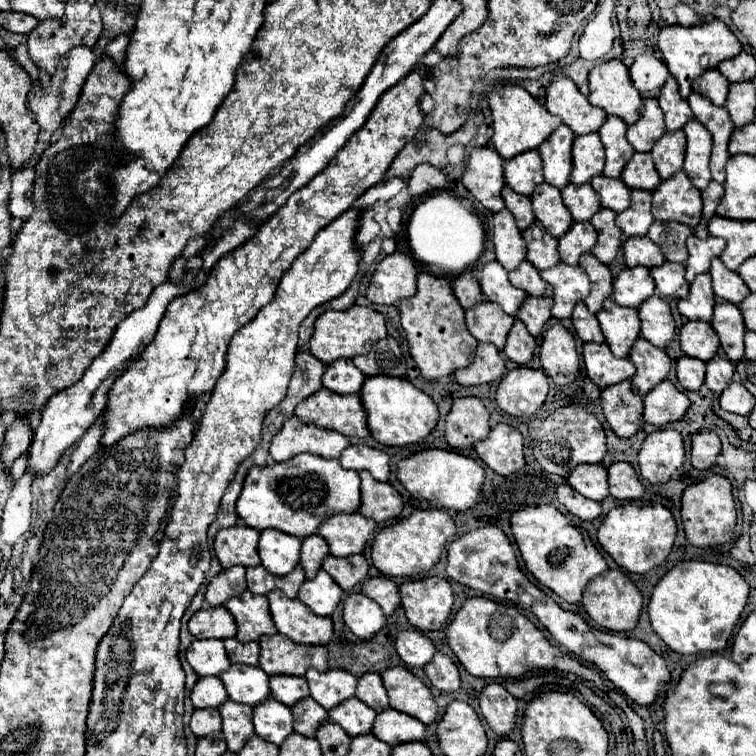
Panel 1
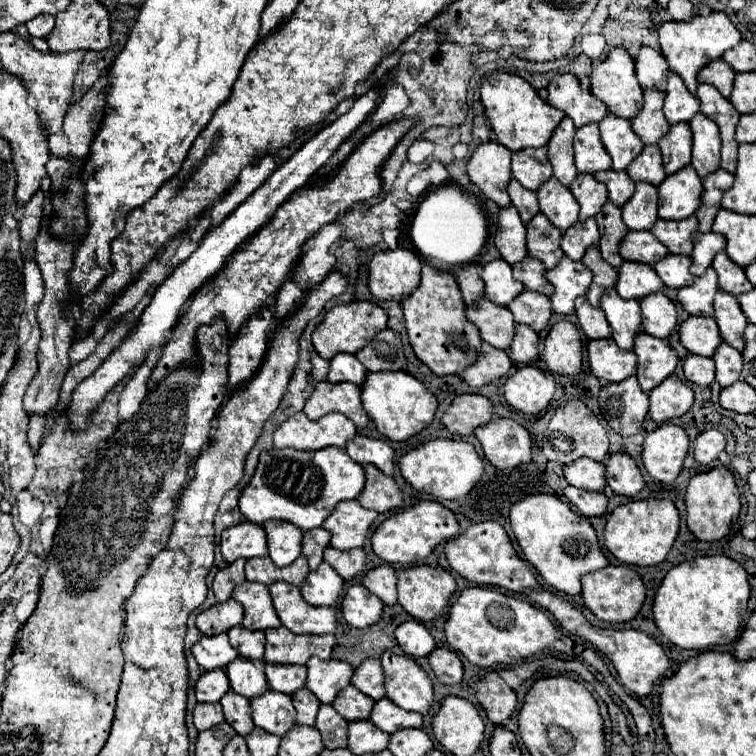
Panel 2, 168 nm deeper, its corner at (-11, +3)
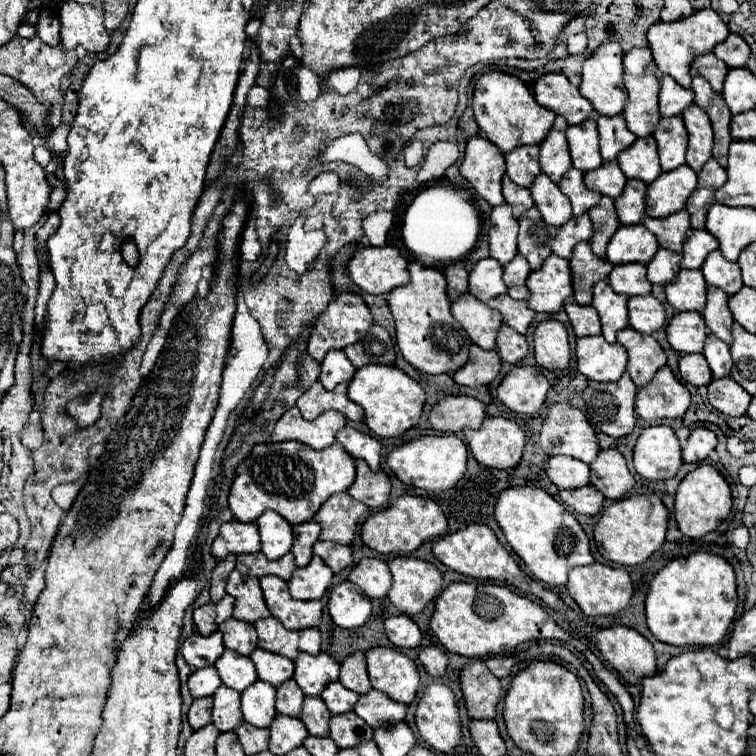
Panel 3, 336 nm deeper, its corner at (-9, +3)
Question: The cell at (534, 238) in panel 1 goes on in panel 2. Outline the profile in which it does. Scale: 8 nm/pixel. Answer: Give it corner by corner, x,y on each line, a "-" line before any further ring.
537,213
529,223
527,223
527,249
529,255
543,261
547,269
555,267
561,257
565,255
563,249
559,247
563,233
551,225
551,221
543,215

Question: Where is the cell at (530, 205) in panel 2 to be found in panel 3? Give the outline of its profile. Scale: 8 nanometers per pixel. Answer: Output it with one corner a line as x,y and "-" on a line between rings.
507,175
503,177
503,197
513,207
513,217
521,217
527,209
535,205
529,189
515,185

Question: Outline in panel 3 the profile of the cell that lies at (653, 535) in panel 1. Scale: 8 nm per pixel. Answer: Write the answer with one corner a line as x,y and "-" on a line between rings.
629,495
617,503
611,503
603,511
599,523
593,529
593,541
607,561
617,565
639,565
663,545
667,521
669,513
657,495

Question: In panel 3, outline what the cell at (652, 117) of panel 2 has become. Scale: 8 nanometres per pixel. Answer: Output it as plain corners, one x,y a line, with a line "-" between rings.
623,73
623,83
627,89
627,105
623,109
623,117
629,129
637,137
653,135
653,129
659,121
657,77
653,73
643,73
641,77

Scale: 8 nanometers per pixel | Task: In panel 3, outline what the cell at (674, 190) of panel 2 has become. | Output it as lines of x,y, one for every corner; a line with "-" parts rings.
689,165
661,173
647,189
645,211
649,217
667,217
685,207
687,197
697,187
697,173

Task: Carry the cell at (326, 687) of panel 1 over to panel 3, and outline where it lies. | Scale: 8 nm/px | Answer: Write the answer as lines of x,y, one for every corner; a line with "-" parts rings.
299,653
295,659
293,677
305,695
321,695
321,691
331,681
339,679
339,663
325,653
319,653
315,657

